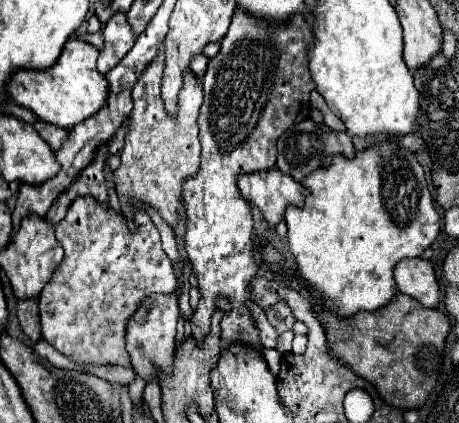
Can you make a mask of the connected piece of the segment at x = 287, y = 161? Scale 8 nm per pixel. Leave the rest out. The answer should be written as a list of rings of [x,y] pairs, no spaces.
[[[303,120],[299,124],[293,124],[293,128],[289,128],[289,132],[281,136],[281,140],[277,140],[277,168],[293,176],[297,182],[301,182],[317,166],[329,164],[333,154],[353,156],[355,148],[353,148],[351,136],[343,132],[335,132],[325,124],[315,124],[313,120]]]

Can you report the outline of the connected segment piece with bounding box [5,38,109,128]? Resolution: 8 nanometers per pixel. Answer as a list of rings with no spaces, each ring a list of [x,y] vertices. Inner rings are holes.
[[[71,38],[61,50],[61,58],[57,58],[53,68],[47,68],[45,72],[21,68],[13,72],[13,78],[7,80],[5,90],[15,104],[29,108],[37,118],[59,128],[71,128],[99,112],[107,100],[109,84],[105,76],[97,72],[97,58],[99,50],[95,46]]]

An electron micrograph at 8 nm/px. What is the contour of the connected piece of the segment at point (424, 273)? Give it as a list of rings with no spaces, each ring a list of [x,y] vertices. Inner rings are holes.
[[[423,258],[399,260],[393,270],[397,290],[413,296],[425,308],[435,308],[439,304],[439,286],[433,272],[433,264]]]

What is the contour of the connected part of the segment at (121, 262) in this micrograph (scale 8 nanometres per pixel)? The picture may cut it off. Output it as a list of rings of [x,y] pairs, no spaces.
[[[81,196],[69,206],[65,218],[55,226],[55,236],[61,242],[65,256],[39,294],[39,314],[43,338],[55,350],[67,354],[77,364],[119,364],[131,368],[131,360],[125,348],[127,320],[133,316],[145,296],[153,292],[169,294],[177,288],[173,264],[163,252],[159,232],[147,212],[137,210],[135,224],[137,230],[131,230],[127,226],[127,220],[109,204],[101,204],[93,196]]]

